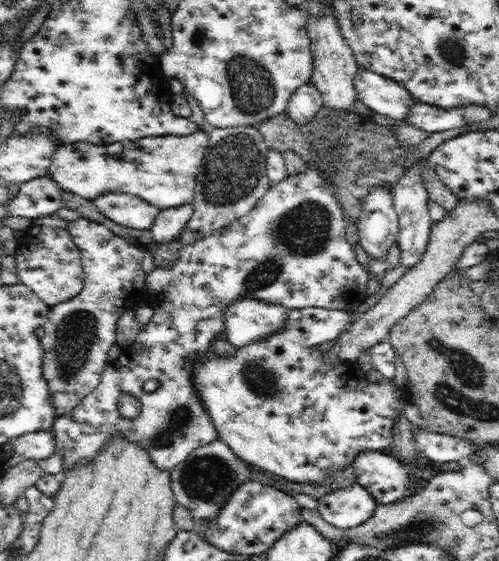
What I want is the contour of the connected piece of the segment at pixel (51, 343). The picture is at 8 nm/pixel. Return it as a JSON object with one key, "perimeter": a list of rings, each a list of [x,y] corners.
{"perimeter":[[[80,217],[69,222],[67,230],[81,255],[84,279],[81,292],[55,306],[50,307],[47,322],[43,325],[43,377],[49,384],[50,394],[55,403],[57,417],[71,414],[90,392],[93,392],[101,382],[101,378],[108,362],[109,349],[116,344],[117,323],[125,310],[132,309],[136,303],[146,295],[144,288],[147,274],[142,269],[144,250],[131,246],[129,241],[115,235],[104,224],[93,222]]]}

